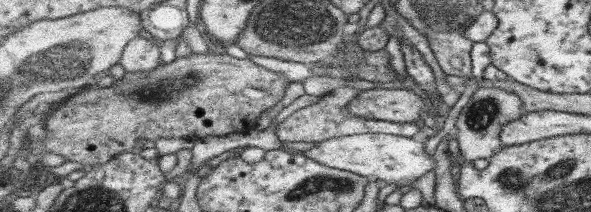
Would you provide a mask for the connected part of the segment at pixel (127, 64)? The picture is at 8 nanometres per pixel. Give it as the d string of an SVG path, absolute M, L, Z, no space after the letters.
M143 37L130 42L125 48L121 62L127 73L156 70L162 63L161 46L158 46L158 42Z

